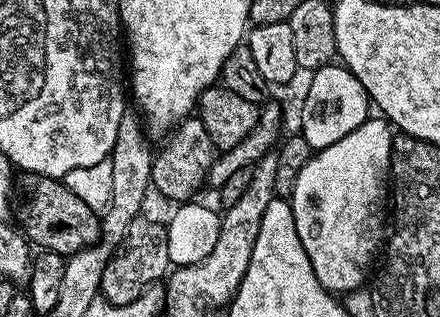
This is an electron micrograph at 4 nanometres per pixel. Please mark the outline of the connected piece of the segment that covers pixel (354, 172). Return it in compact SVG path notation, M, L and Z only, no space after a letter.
M369 116L367 121L350 131L350 135L338 139L338 143L330 143L330 147L313 152L294 183L290 200L298 239L302 239L302 247L306 247L318 283L333 295L347 295L353 289L361 288L376 252L378 257L385 244L386 194L390 189L393 136L393 126L383 116Z

